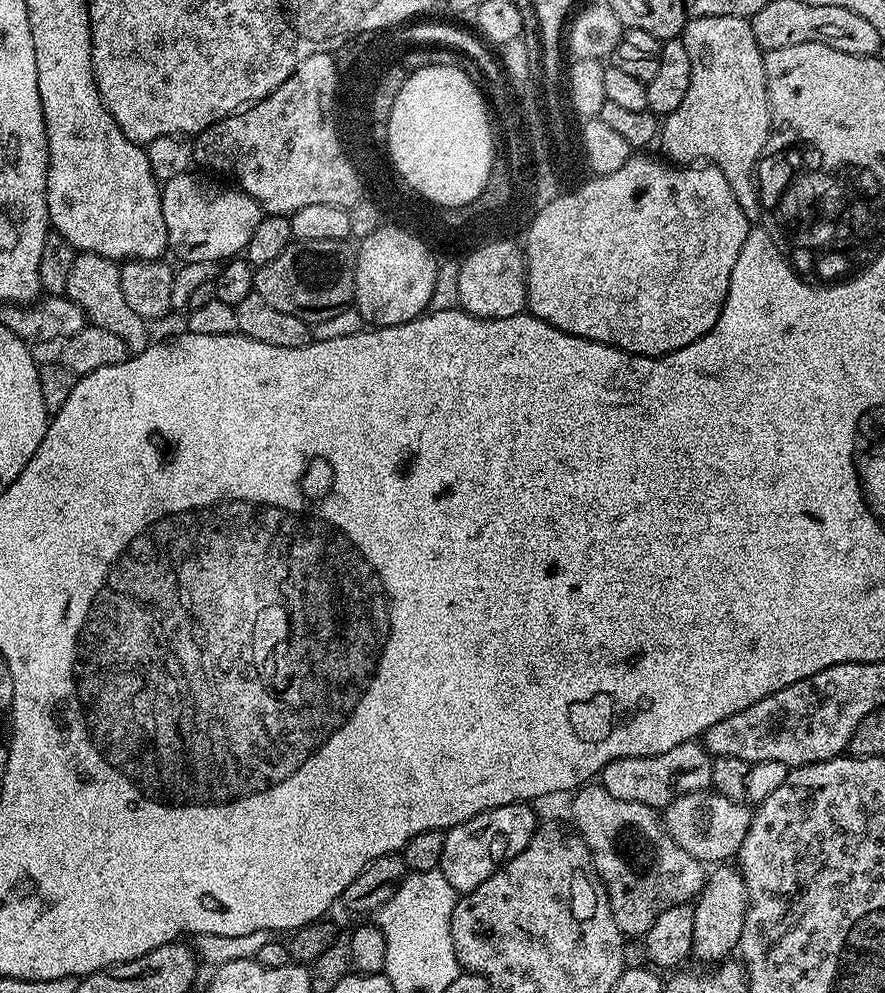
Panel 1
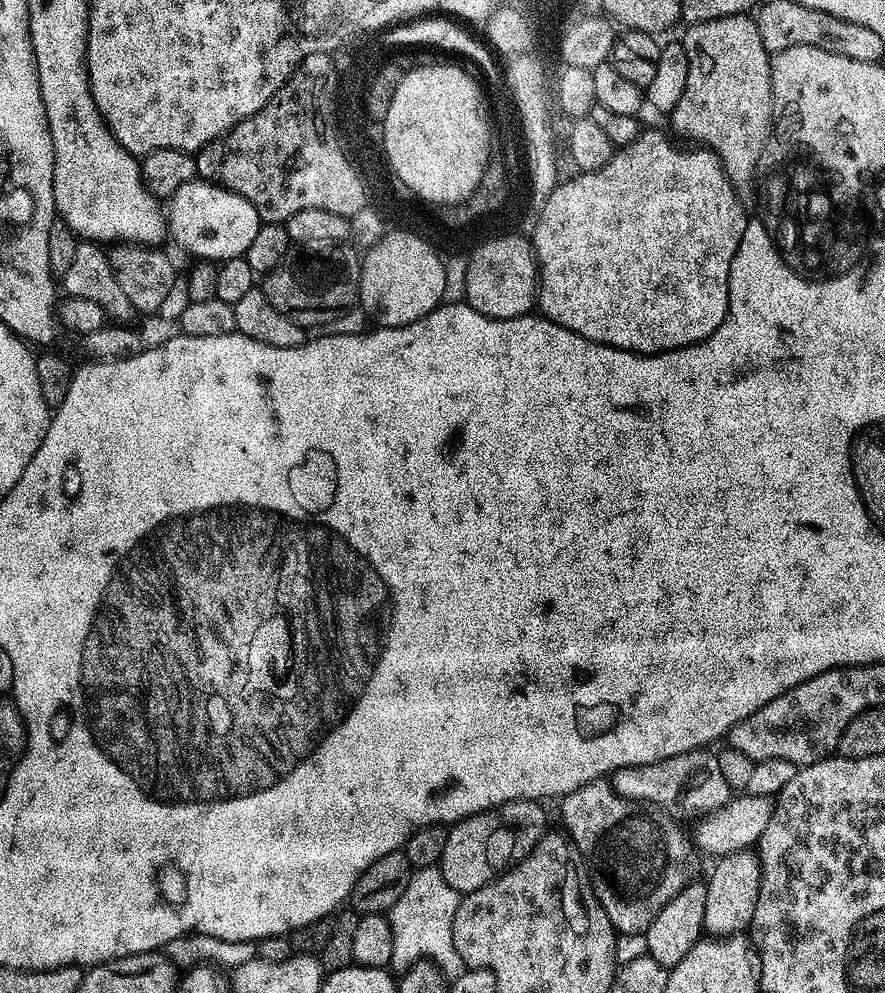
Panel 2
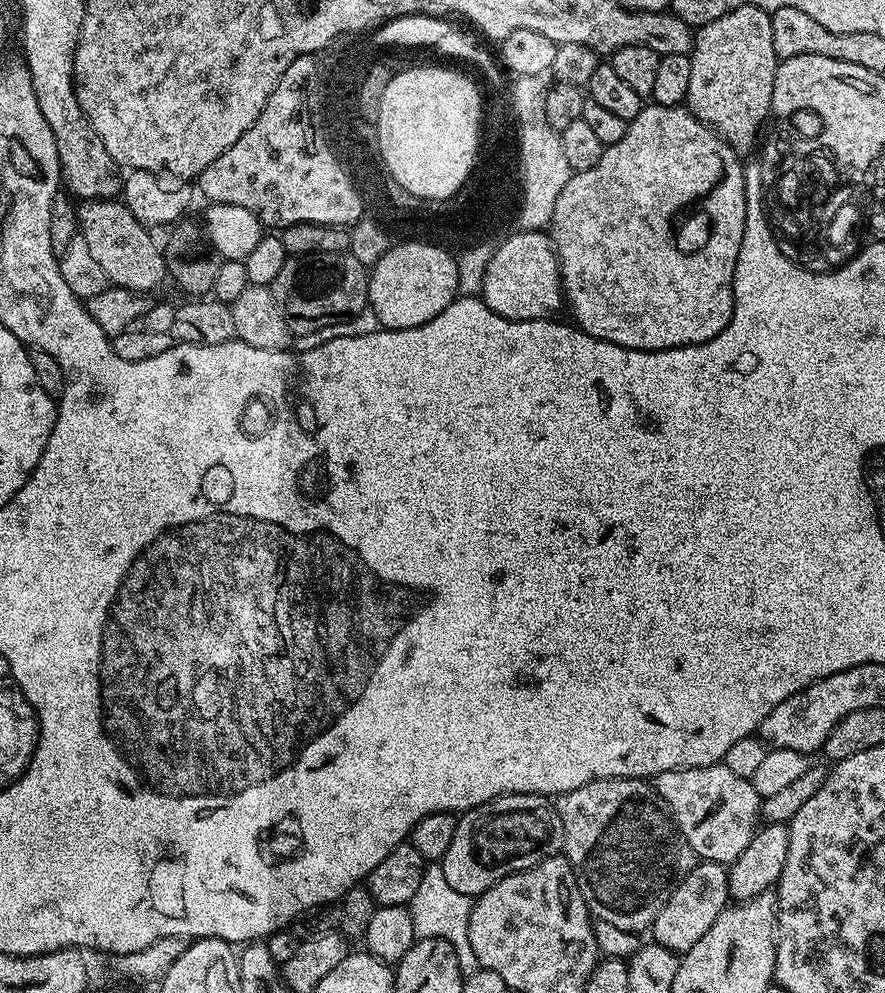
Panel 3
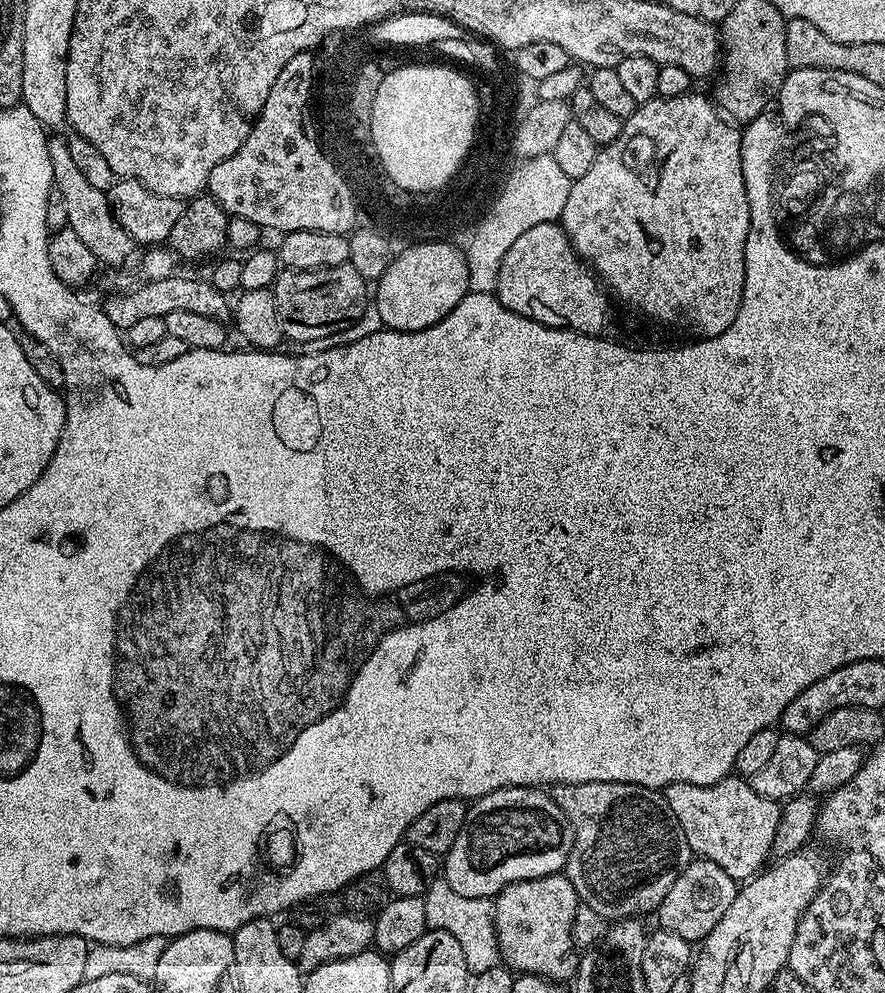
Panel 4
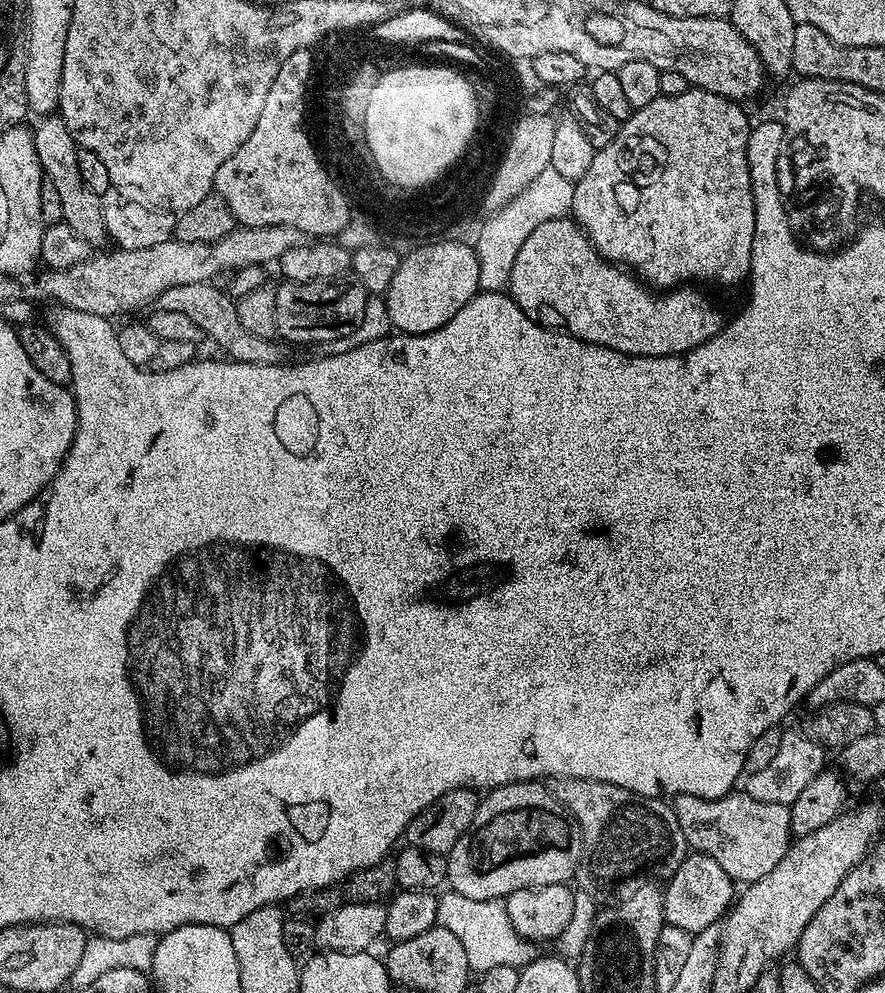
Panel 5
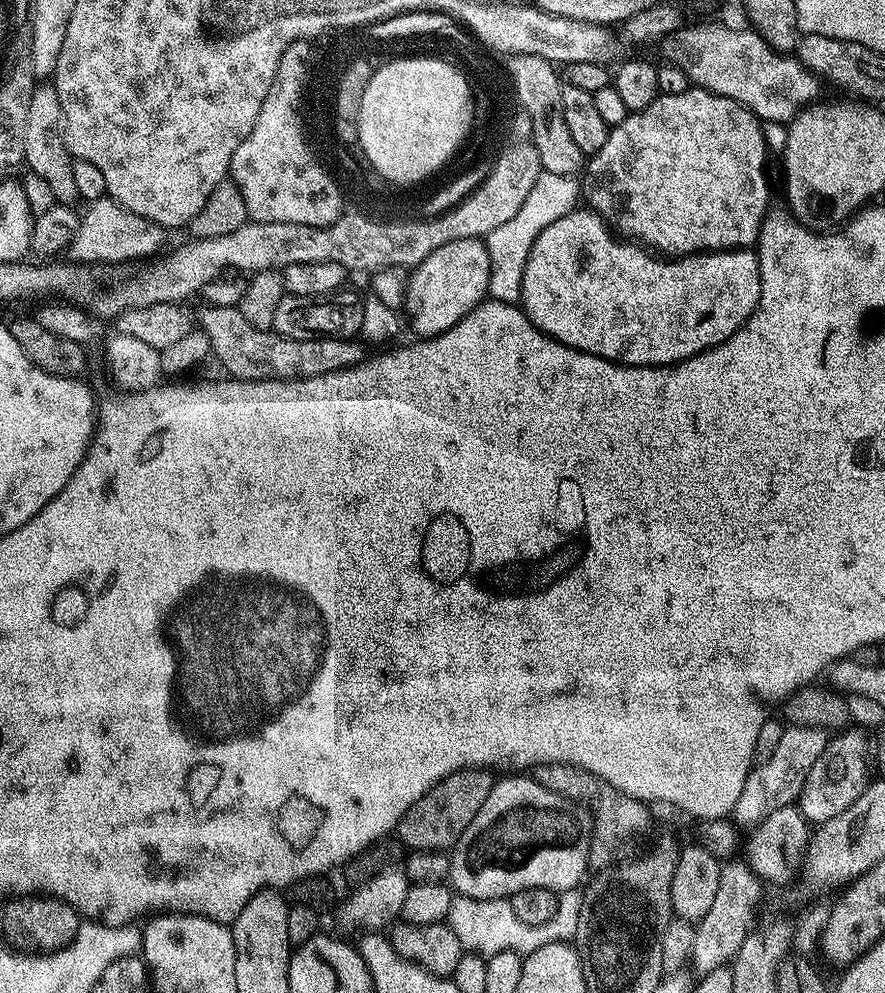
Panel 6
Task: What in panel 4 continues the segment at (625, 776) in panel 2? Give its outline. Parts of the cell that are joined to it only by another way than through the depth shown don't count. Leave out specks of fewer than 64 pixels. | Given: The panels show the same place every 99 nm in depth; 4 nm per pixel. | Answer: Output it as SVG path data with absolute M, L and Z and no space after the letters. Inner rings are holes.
M730 774L710 786L671 784L666 795L674 818L678 818L686 834L686 842L690 842L699 859L722 866L737 882L751 880L769 863L782 808L777 801L762 798L747 779Z

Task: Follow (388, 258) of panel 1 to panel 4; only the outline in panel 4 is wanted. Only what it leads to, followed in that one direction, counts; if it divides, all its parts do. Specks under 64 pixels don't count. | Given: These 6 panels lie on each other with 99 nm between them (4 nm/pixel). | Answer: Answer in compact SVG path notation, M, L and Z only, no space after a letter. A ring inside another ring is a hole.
M452 242L409 243L393 255L386 274L374 284L374 306L384 328L394 332L417 332L437 324L468 293L468 258Z

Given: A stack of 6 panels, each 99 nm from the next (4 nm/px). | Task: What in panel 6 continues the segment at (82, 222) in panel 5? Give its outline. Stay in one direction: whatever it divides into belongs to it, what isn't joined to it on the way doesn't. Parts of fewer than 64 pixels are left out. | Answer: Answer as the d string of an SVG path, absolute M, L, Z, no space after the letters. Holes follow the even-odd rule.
M41 83L30 98L30 114L26 117L26 138L24 139L24 164L27 171L38 174L38 178L46 178L50 182L50 191L58 204L69 206L77 203L74 186L74 157L64 144L64 115L62 102L58 102L58 94L51 83Z

